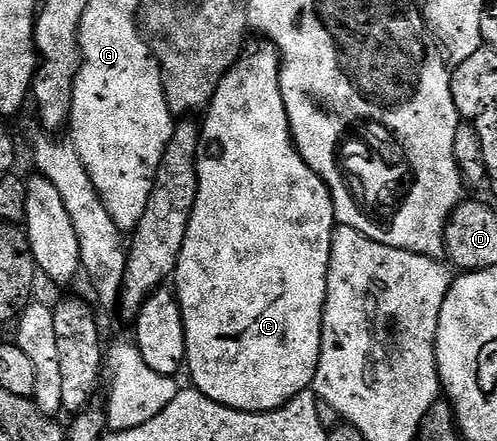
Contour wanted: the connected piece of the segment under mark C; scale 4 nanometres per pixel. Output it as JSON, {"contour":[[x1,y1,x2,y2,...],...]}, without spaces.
{"contour":[[246,41,241,59,225,74,204,115,206,118,201,126,201,147,197,153,197,199,191,212,175,275,175,293,177,301,181,303,181,315,185,325,185,360,187,371,193,377,192,385,219,404,229,406,232,410,245,410,247,413,279,409,296,394,305,394,312,387,323,344,323,316,327,300,331,240,337,222,333,197,327,184,305,163,293,144,293,133,289,127,287,108,283,104,281,91,281,53,277,51,274,42,257,41,261,42]]}

